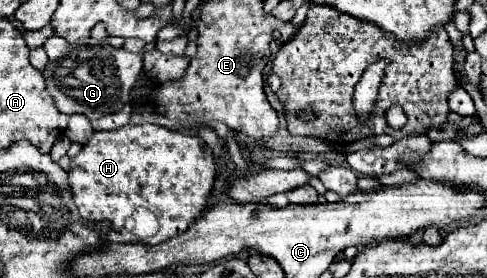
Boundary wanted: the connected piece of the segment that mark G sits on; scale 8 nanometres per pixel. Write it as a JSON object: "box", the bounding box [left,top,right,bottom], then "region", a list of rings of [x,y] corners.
{"box":[43,34,143,120],"region":[[[53,34],[45,40],[43,48],[49,56],[43,76],[55,106],[63,114],[85,114],[89,120],[97,120],[107,112],[121,110],[123,104],[129,102],[129,90],[135,86],[135,80],[143,70],[143,54],[133,54],[107,42],[69,44],[65,38]]]}

